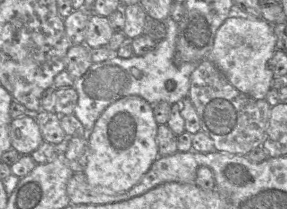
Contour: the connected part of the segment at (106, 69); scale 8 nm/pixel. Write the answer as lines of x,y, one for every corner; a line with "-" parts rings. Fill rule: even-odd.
170,17
161,22
166,26
166,36
157,42
153,50
143,56
133,55
127,59
113,56
103,62
93,63
85,74
75,81
73,87
78,93
78,100
73,114
82,123
86,133
93,129
101,113
120,98
140,96
151,105
159,102
172,105
188,97
190,77
199,63
186,62
181,65
174,63
178,22
-
168,81
174,82
172,91
166,89

